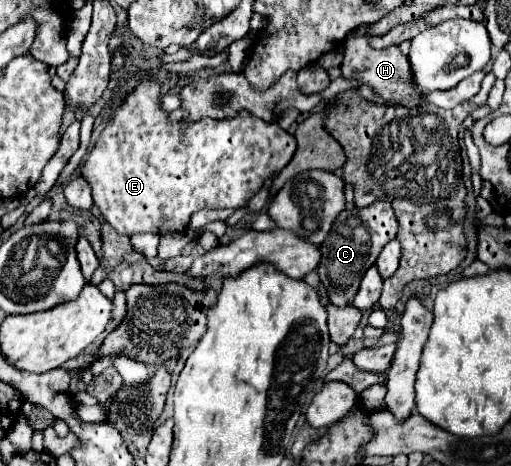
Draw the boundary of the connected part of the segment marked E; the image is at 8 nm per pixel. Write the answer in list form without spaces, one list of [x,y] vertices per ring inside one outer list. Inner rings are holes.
[[[143,81],[127,99],[123,105],[119,105],[113,113],[113,119],[109,121],[109,125],[103,129],[99,141],[95,143],[95,147],[89,151],[87,155],[87,161],[83,163],[81,167],[81,173],[83,177],[91,183],[91,189],[93,189],[93,201],[97,203],[101,215],[105,217],[105,221],[111,223],[111,227],[121,233],[121,235],[133,235],[133,233],[143,233],[143,231],[149,231],[149,233],[167,233],[167,231],[183,231],[187,229],[189,225],[189,217],[193,211],[199,211],[199,209],[223,209],[223,207],[231,207],[231,209],[239,209],[247,203],[249,197],[253,197],[261,187],[263,183],[273,175],[273,173],[279,173],[289,161],[291,161],[291,155],[295,155],[295,149],[297,149],[297,141],[291,133],[287,133],[285,129],[281,129],[277,123],[267,123],[267,121],[259,121],[259,117],[251,117],[251,113],[237,113],[235,117],[229,117],[227,121],[211,121],[211,119],[201,119],[199,123],[187,127],[187,131],[183,133],[181,131],[181,125],[179,123],[169,123],[167,117],[163,119],[163,113],[161,111],[161,97],[159,97],[159,85],[155,81]]]

